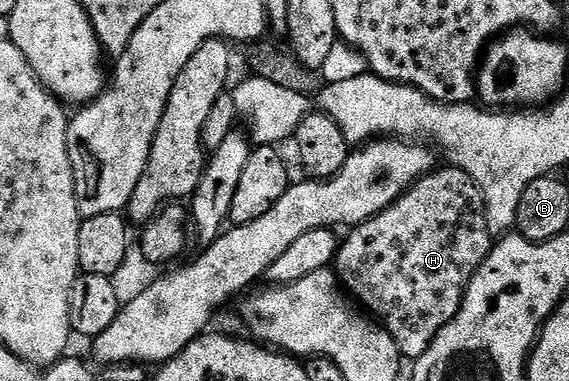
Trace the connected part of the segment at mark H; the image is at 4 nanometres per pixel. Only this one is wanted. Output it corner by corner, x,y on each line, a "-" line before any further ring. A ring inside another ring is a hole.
439,166
428,172
384,212
378,212
363,224
354,225
348,231
351,233
347,241
344,239
340,243
333,261
342,287
352,297
355,295
364,304
362,307
381,322
393,342
397,342
400,357
407,359
408,356
411,362
419,360
421,354
429,350
435,335
459,313
463,295
467,293
467,283
493,247
493,237
485,222
485,202
481,198
481,190
467,172
454,166
446,167

